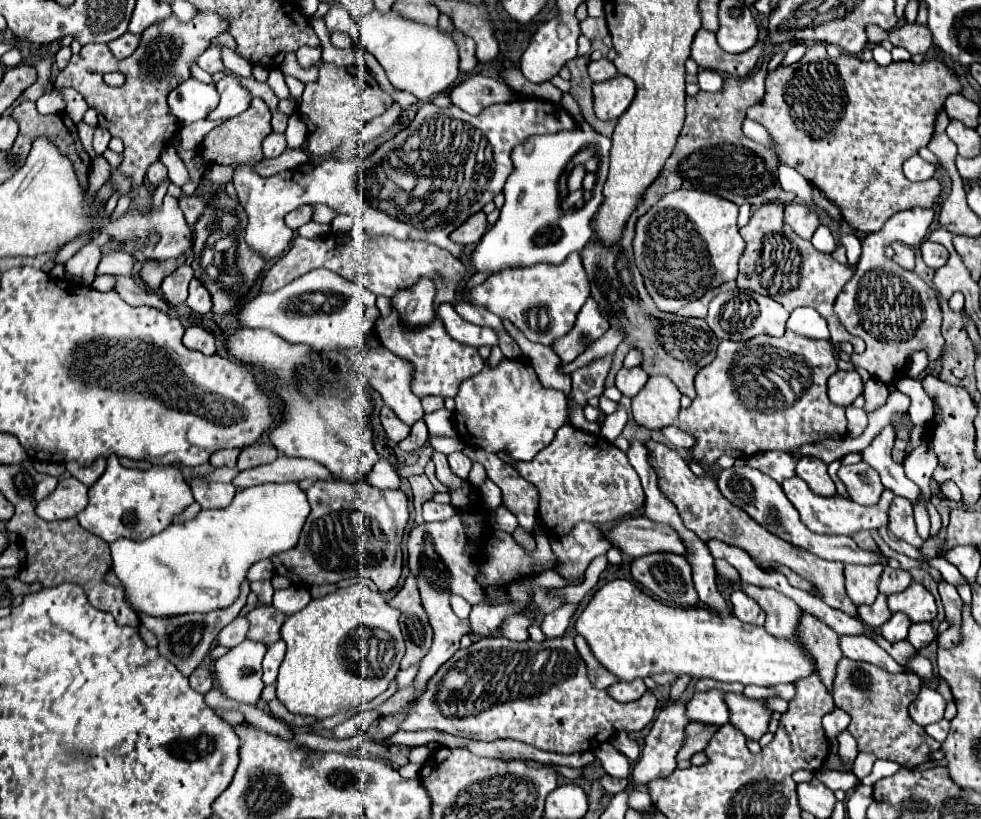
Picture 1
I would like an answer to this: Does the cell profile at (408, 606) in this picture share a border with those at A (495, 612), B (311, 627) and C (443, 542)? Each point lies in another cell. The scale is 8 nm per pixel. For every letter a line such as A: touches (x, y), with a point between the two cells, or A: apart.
A: apart
B: touches (400, 629)
C: touches (425, 612)

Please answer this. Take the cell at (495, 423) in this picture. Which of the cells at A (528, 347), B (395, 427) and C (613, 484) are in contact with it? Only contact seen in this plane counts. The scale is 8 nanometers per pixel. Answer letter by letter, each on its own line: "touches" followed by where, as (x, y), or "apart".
A: touches (541, 381)
B: apart
C: touches (542, 448)

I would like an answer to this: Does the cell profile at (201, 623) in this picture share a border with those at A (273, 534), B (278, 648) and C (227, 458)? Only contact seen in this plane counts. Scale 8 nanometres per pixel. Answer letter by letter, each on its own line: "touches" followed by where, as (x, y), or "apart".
A: touches (196, 612)
B: apart
C: apart

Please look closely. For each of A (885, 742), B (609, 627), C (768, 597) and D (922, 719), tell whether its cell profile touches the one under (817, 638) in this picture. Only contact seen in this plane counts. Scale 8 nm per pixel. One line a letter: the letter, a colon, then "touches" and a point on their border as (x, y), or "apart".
A: touches (835, 673)
B: touches (811, 655)
C: touches (798, 624)
D: apart

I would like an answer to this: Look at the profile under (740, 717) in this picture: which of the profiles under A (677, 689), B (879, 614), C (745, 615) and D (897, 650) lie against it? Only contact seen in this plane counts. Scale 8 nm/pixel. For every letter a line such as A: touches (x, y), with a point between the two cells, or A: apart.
A: apart
B: apart
C: apart
D: apart

